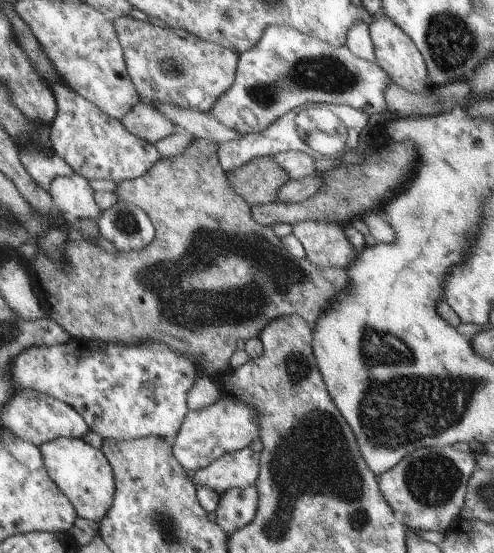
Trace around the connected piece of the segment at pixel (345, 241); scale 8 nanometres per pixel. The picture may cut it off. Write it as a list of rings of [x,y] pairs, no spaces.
[[[304,221],[292,226],[292,234],[305,250],[305,258],[317,267],[346,269],[355,258],[355,246],[344,226],[328,221]]]

